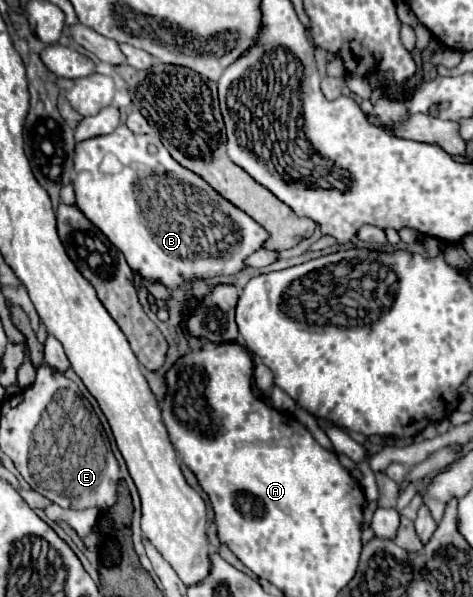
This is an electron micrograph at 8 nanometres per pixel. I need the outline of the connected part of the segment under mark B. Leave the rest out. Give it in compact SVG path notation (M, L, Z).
M124 124L118 126L112 134L106 134L106 136L94 136L94 138L88 138L84 142L78 142L74 146L74 172L76 172L76 178L72 182L74 186L74 192L76 192L76 206L78 210L96 226L100 228L100 232L124 254L128 266L138 272L140 276L144 278L150 278L150 280L160 280L164 286L172 288L172 286L180 286L184 280L190 280L190 278L210 278L210 276L218 276L218 274L236 274L238 270L244 268L244 258L252 252L256 252L258 248L262 248L264 240L268 238L266 230L256 224L246 212L238 210L236 206L232 206L228 200L224 200L216 190L212 190L200 176L196 176L194 172L182 168L178 162L174 162L168 152L164 148L158 148L154 154L150 154L148 146L154 144L154 138L152 136L146 136L146 134L132 134Z

